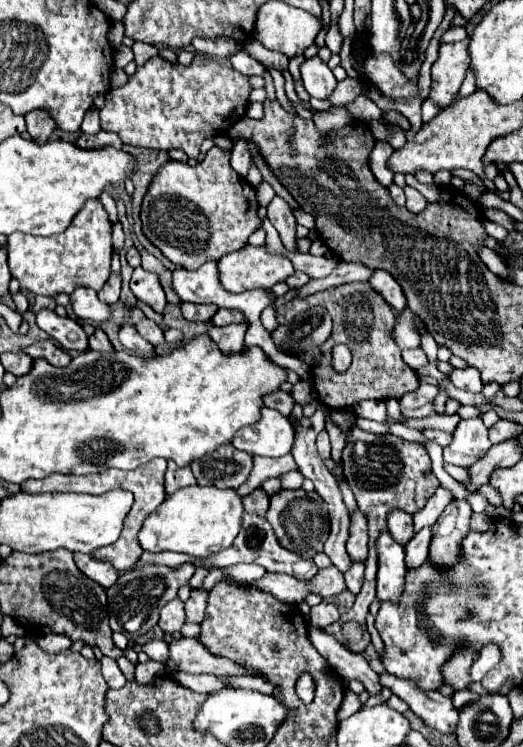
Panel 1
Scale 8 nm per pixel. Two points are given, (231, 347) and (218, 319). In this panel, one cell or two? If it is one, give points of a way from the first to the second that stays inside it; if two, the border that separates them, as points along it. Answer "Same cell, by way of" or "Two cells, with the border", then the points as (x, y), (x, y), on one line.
Two cells, with the border (212, 326), (224, 327), (227, 325), (232, 325), (233, 323), (246, 322)

